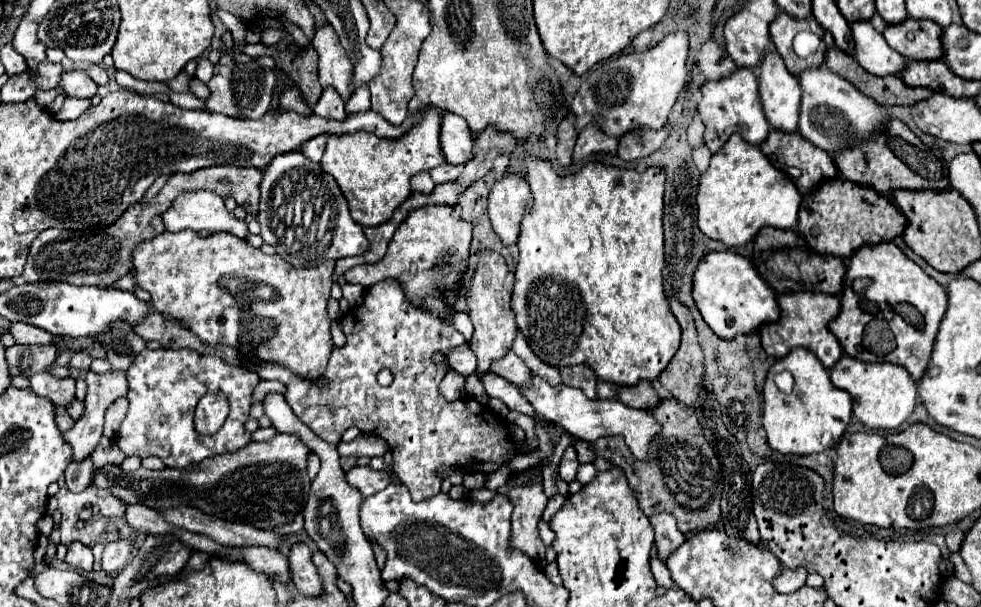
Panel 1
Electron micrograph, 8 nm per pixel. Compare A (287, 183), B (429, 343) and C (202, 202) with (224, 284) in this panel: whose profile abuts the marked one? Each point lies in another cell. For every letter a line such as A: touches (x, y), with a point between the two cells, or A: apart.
A: touches (302, 267)
B: touches (282, 365)
C: touches (230, 233)

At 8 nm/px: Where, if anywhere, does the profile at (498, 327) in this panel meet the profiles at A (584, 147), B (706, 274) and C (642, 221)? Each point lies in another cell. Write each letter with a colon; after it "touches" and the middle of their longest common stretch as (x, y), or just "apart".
A: apart
B: apart
C: touches (513, 311)

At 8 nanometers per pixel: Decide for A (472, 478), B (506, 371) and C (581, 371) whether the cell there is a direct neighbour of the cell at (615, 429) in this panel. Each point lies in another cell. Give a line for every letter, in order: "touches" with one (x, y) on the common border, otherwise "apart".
A: apart
B: touches (527, 385)
C: touches (582, 391)

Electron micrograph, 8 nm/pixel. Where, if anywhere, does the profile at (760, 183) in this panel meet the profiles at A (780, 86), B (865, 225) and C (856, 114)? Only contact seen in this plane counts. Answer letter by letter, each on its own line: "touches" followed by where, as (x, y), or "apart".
A: apart
B: touches (798, 212)
C: apart

